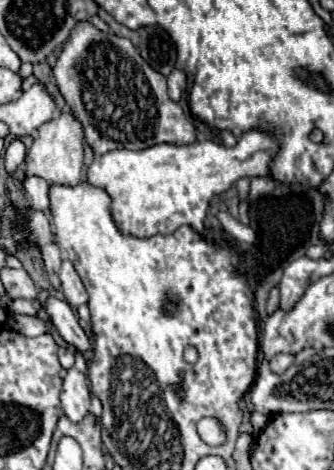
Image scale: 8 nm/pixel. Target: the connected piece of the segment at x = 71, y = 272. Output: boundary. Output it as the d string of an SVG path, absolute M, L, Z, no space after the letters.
M69 259L63 261L61 265L61 271L59 271L59 277L61 277L61 285L63 285L63 295L65 295L65 301L75 309L83 303L87 303L87 291L73 267L73 263Z

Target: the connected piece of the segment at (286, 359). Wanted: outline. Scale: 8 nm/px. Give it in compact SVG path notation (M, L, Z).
M275 355L271 361L269 361L269 367L273 373L283 373L287 371L287 367L293 363L293 355Z

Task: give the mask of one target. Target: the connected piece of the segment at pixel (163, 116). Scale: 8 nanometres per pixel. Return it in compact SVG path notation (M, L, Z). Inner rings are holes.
M79 21L65 41L61 55L57 57L53 77L59 93L69 105L69 111L79 119L83 127L85 143L93 149L95 155L103 155L113 149L139 151L157 143L189 145L195 141L195 127L187 121L187 117L183 117L183 109L179 107L179 103L173 103L167 95L167 79L151 69L137 53L133 43L125 37L119 37L111 31L105 33L89 21Z

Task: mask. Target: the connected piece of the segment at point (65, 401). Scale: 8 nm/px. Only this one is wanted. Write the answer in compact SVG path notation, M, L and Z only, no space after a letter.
M67 345L67 349L75 355L75 365L67 371L63 379L63 389L61 389L61 407L63 413L73 421L79 423L87 413L89 413L89 385L87 385L87 361L81 351L75 351L75 347Z

